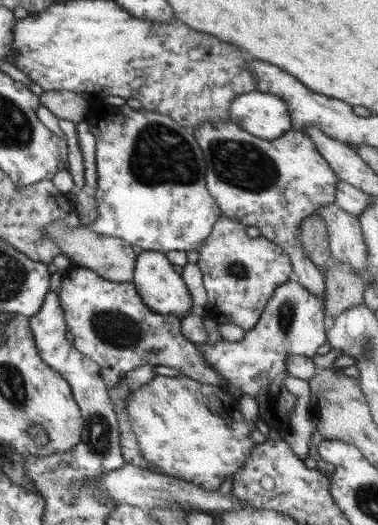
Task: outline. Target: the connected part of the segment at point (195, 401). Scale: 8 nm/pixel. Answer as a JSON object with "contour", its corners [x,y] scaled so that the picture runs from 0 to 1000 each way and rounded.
{"contour":[[[415,712],[399,726],[362,739],[347,758],[323,762],[331,764],[341,806],[373,855],[373,870],[394,886],[426,893],[429,903],[513,920],[545,935],[566,935],[579,933],[601,907],[616,905],[643,888],[643,880],[653,876],[659,861],[675,850],[664,836],[664,823],[672,817],[659,813],[624,783],[603,779],[603,773],[632,771],[632,764],[611,754],[595,737],[532,730],[489,714],[444,718]]]}

